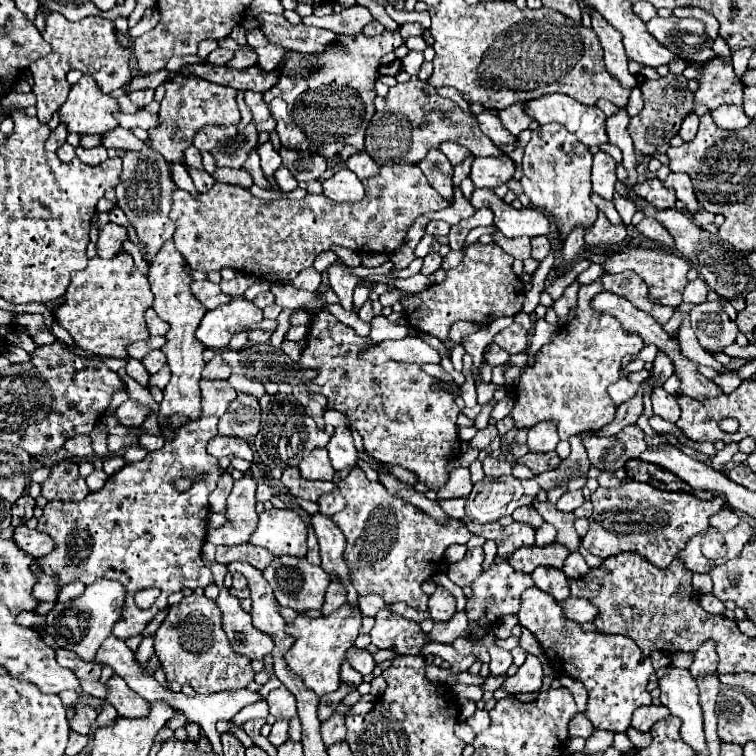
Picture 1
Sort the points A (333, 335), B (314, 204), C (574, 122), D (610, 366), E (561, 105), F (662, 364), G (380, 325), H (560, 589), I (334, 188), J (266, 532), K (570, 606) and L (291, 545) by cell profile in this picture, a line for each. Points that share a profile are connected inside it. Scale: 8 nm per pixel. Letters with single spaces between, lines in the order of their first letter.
A
B
C E
D
F
G
H
I
J L
K

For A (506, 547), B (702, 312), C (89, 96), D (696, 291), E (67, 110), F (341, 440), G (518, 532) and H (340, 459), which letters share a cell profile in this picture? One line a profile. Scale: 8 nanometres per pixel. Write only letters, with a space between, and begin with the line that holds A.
A G
B
C E
D
F H

